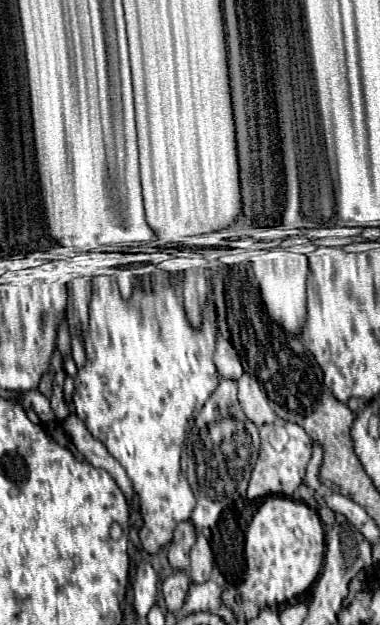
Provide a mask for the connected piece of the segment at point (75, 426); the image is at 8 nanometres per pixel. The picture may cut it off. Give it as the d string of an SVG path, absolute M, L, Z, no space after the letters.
M69 414L63 422L61 428L71 436L75 448L85 456L85 460L89 464L93 464L95 468L105 468L115 482L119 484L119 488L125 492L125 496L133 496L133 488L131 488L131 480L127 478L123 466L107 452L107 448L91 436L91 432L85 428L85 424L79 420L77 414Z

